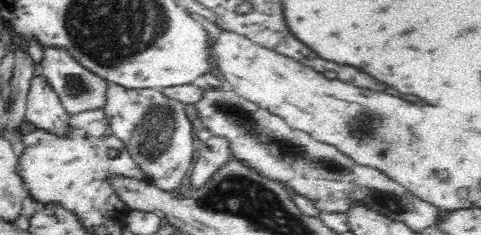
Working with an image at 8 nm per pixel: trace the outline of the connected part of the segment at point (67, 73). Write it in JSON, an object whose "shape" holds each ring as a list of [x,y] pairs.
{"shape":[[[57,45],[44,47],[41,73],[47,77],[49,84],[59,94],[67,113],[85,111],[87,108],[104,107],[109,82],[83,66],[67,49]]]}

